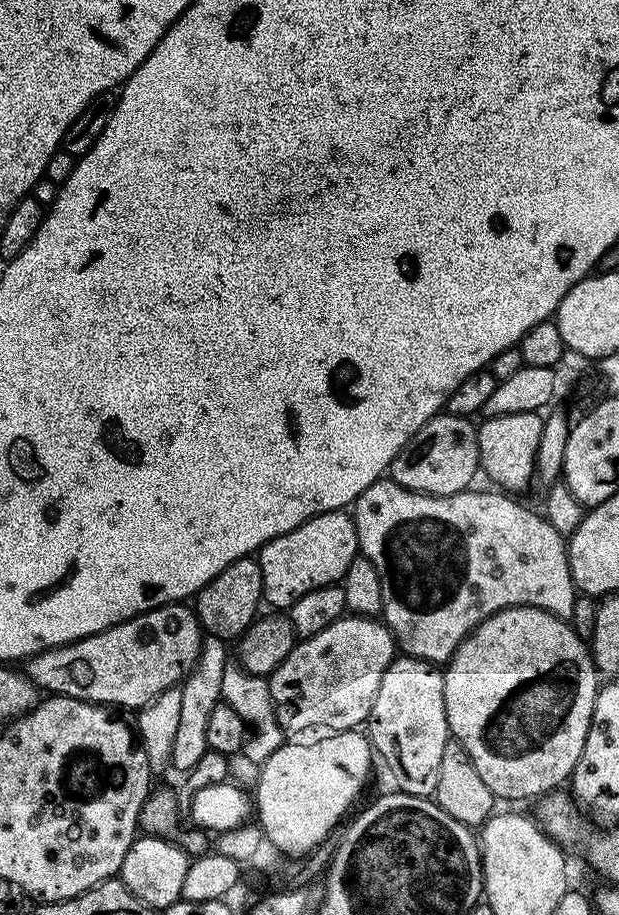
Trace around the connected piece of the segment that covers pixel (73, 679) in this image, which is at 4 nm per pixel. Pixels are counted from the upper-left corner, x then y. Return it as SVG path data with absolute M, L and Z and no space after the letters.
M187 603L163 604L93 636L29 656L22 671L37 689L45 688L48 694L89 700L116 710L140 710L191 675L200 657L201 639L200 622Z

